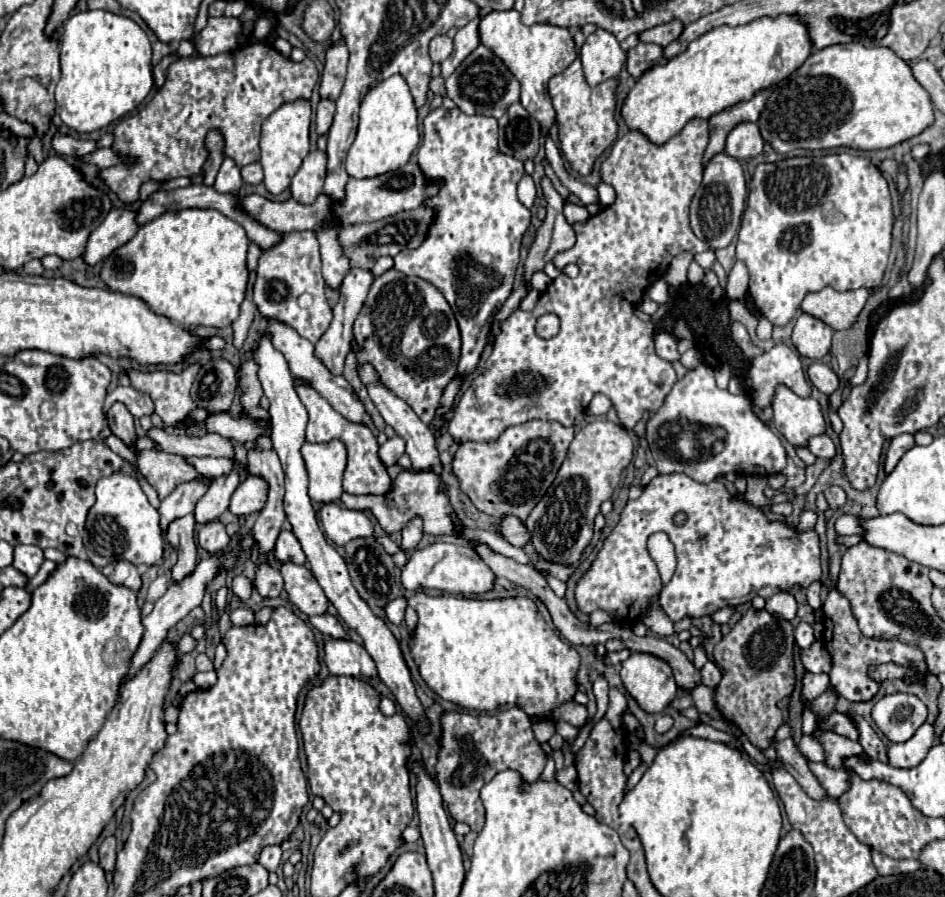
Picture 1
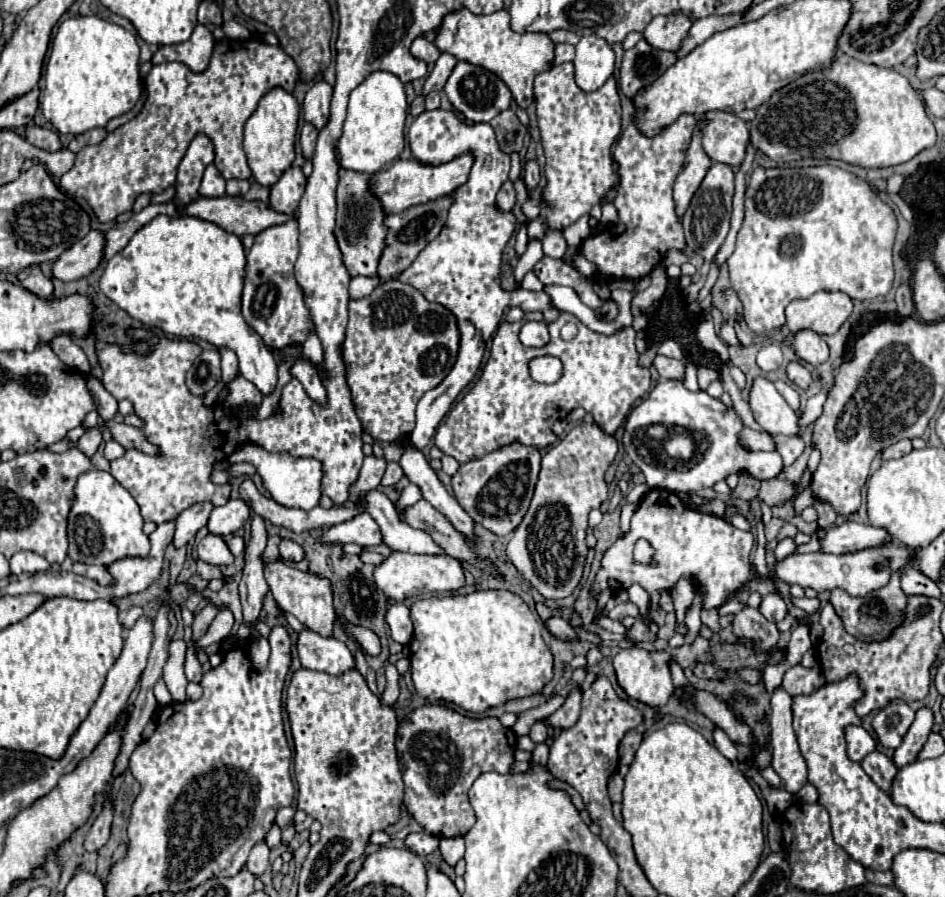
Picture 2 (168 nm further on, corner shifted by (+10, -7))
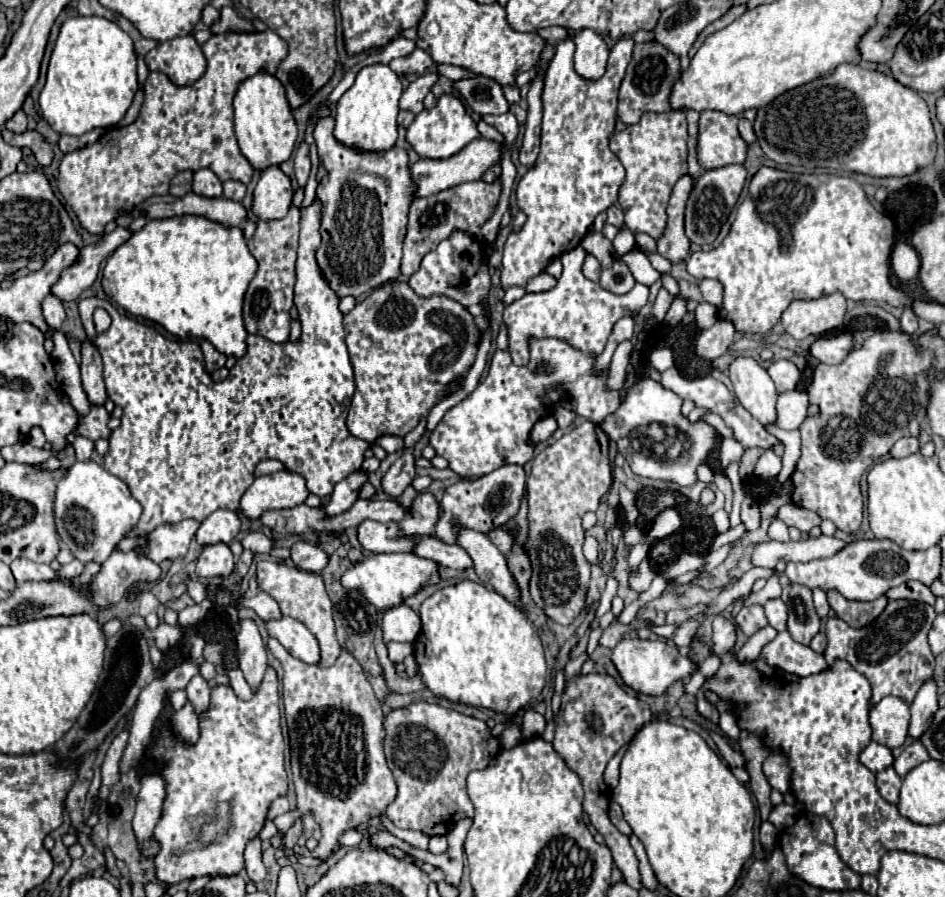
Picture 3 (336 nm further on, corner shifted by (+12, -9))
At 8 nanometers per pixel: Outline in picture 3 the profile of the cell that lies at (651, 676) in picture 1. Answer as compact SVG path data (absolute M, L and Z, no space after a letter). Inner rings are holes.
M624 638L612 650L612 662L624 684L646 696L662 696L670 684L688 678L698 670L698 666L688 656L682 656L674 644L668 644L664 640L652 640L646 644L642 638Z

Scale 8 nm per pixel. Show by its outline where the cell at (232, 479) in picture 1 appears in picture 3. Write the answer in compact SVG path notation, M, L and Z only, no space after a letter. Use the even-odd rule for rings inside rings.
M182 520L180 524L164 524L148 534L146 546L150 548L148 558L156 564L162 560L174 560L186 556L190 540L194 538L200 522L198 520Z

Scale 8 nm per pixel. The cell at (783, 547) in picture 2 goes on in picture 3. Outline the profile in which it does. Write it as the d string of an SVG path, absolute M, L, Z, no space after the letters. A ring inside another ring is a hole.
M774 574L774 576L768 578L766 586L764 586L758 594L750 594L750 596L746 596L746 598L742 600L742 606L752 606L752 604L764 606L768 600L778 598L780 592L782 592L782 586L780 586L780 582L778 582L778 574Z

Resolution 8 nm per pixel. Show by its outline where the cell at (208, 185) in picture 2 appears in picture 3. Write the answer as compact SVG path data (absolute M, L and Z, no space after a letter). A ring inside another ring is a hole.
M202 168L202 170L194 172L192 192L200 194L200 196L220 196L222 194L222 182L218 180L218 176L212 170Z

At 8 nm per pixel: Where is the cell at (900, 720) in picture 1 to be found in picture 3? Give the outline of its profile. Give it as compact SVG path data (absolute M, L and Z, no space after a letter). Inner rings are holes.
M886 696L870 710L872 740L888 748L898 748L904 744L908 734L910 708L896 696Z

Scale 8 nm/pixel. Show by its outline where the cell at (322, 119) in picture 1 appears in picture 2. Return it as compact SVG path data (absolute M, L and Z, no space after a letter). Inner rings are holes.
M304 124L302 132L300 132L300 146L302 146L302 154L306 160L312 158L312 154L314 154L316 138L318 138L318 130L312 124Z

